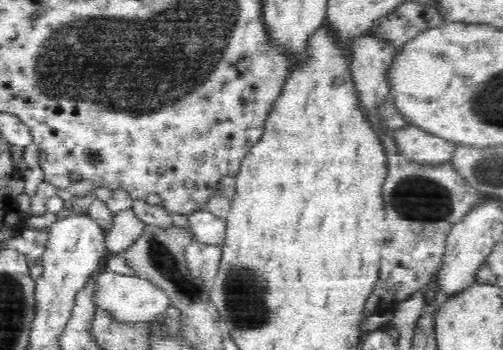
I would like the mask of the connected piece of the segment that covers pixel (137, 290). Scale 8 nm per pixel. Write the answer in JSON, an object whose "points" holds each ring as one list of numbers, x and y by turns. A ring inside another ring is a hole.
{"points":[[101,269,95,279,94,292,92,294,94,307,106,312,108,317,117,324,141,324,165,315,171,304,168,296,161,288,152,282,135,275,124,275,122,271,113,272]]}

